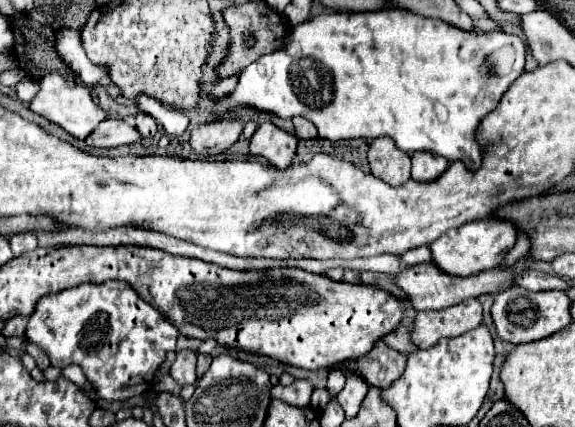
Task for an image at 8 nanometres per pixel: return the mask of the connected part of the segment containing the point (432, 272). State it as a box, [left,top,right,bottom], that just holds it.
[394,257,528,311]

